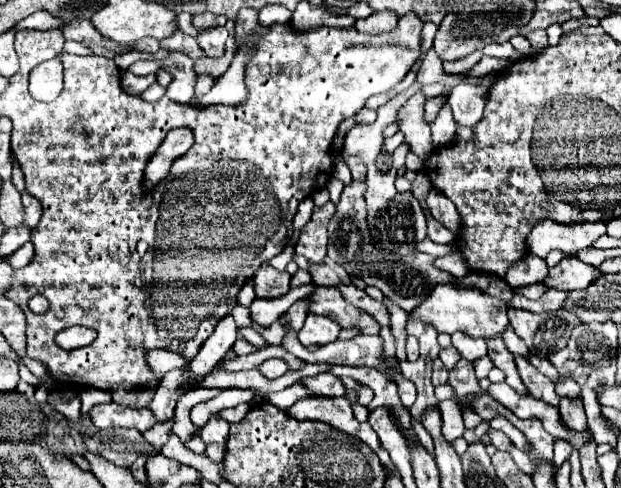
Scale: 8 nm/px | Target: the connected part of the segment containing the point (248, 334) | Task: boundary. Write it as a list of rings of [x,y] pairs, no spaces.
[[[245,327],[245,329],[239,329],[239,333],[241,333],[241,337],[243,339],[247,339],[249,343],[255,343],[259,349],[263,349],[263,347],[269,347],[269,343],[253,329],[253,327]]]

